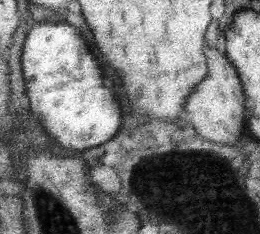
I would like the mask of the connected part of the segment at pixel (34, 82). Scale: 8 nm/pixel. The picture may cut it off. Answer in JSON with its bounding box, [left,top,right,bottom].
[21,21,124,151]

